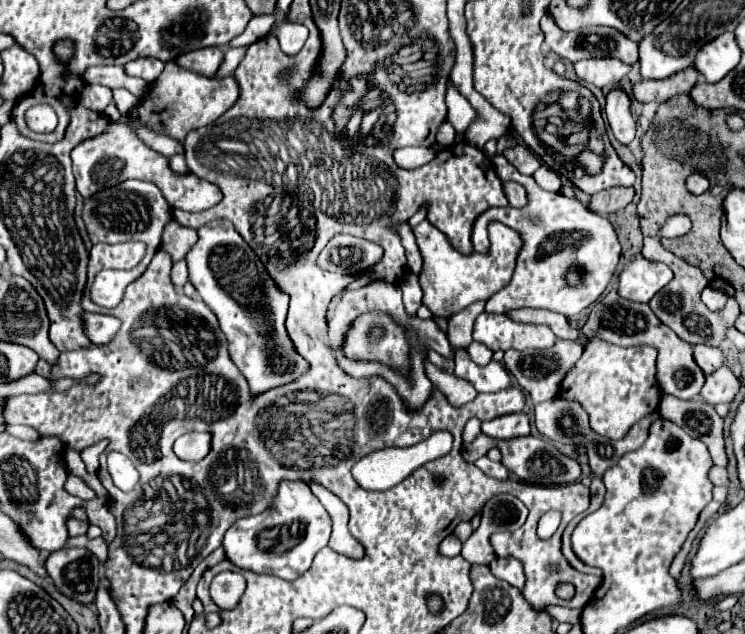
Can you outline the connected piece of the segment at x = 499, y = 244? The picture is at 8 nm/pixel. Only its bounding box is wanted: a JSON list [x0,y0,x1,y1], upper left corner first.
[413,220,523,318]

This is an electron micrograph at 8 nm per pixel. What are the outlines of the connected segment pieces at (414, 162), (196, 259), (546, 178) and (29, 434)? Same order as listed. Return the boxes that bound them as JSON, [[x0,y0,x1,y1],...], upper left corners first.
[[393,148,433,169],[187,220,309,394],[533,164,561,192],[7,426,39,440]]

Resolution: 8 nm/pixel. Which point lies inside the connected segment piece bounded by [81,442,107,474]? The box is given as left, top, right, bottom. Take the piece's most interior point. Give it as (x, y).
(90, 456)

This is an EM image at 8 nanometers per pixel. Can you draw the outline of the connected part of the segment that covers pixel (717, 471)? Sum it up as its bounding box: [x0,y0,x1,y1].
[709,466,729,486]

